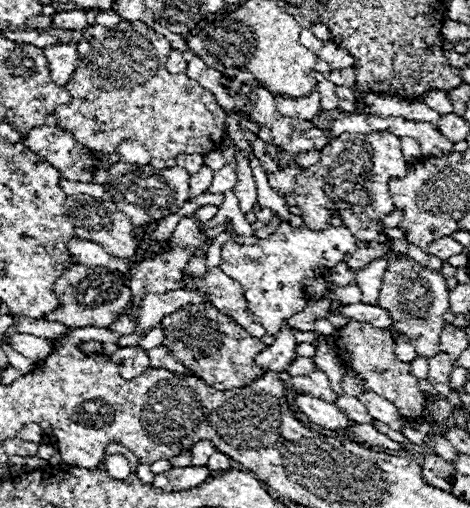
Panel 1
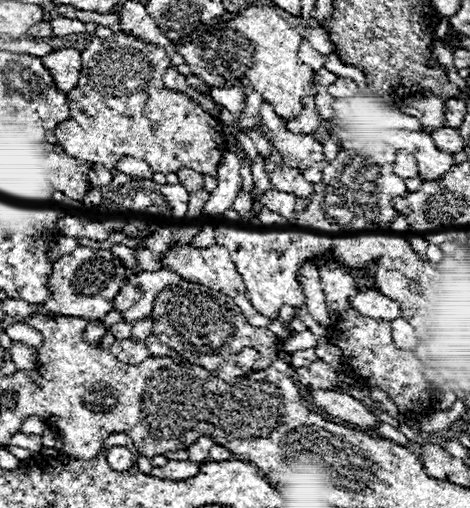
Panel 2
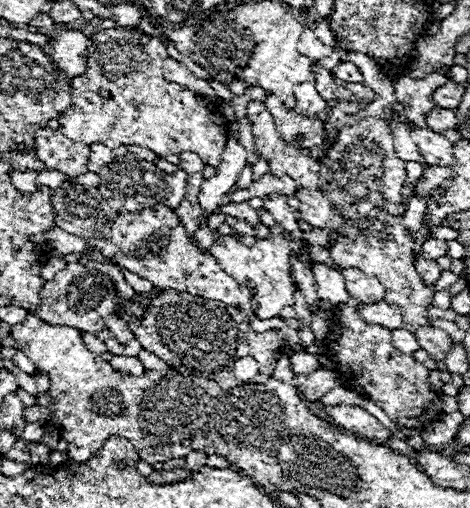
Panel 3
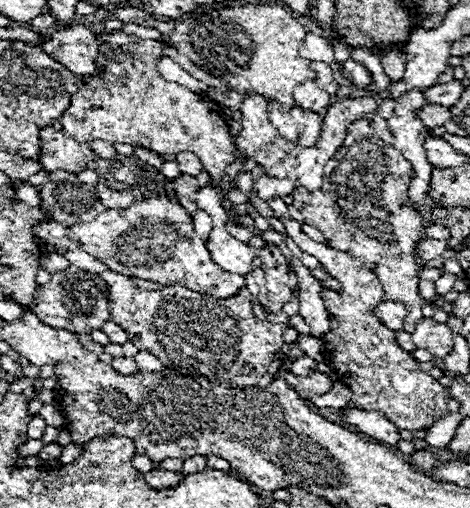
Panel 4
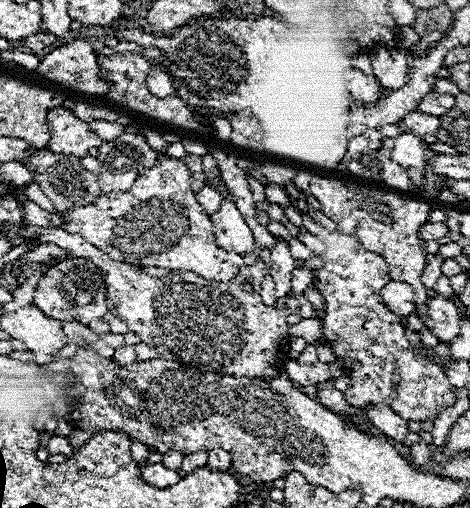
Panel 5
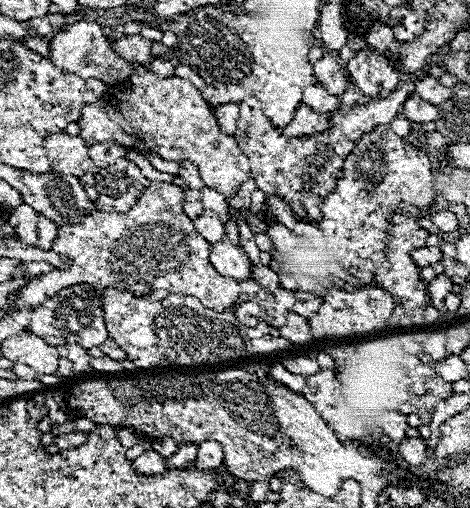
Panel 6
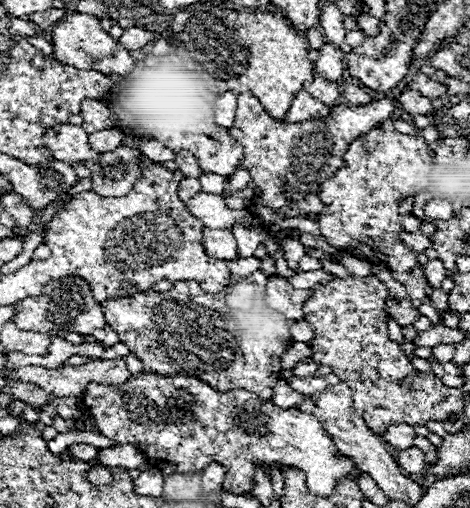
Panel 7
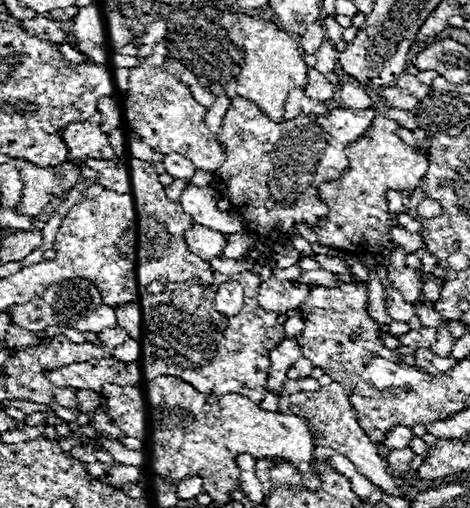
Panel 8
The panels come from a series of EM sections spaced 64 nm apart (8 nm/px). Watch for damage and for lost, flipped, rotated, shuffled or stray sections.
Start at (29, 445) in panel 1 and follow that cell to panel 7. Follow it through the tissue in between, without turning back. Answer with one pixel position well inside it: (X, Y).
(85, 453)

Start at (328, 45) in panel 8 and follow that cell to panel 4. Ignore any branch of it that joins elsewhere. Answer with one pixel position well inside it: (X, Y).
(326, 80)

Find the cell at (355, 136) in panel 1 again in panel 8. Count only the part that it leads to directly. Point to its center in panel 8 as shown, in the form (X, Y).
(359, 222)

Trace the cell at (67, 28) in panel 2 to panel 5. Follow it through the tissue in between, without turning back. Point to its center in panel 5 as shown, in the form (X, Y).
(55, 3)

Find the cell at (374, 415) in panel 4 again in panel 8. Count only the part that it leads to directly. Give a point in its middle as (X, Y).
(401, 437)

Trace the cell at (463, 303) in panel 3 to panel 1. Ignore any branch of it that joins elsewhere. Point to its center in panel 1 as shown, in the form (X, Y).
(463, 298)

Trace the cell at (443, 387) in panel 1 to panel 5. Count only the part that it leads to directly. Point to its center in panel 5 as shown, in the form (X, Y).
(443, 317)

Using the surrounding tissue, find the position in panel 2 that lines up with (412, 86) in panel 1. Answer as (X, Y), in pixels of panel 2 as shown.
(411, 101)

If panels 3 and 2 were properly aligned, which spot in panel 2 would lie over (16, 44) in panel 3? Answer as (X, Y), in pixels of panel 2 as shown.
(15, 55)

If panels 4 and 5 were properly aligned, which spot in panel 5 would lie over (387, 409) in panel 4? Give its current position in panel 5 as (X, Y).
(390, 399)

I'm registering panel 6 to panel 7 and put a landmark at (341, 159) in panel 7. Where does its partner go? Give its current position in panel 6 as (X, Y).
(344, 169)

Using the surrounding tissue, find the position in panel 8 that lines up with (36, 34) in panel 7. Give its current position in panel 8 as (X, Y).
(54, 33)

